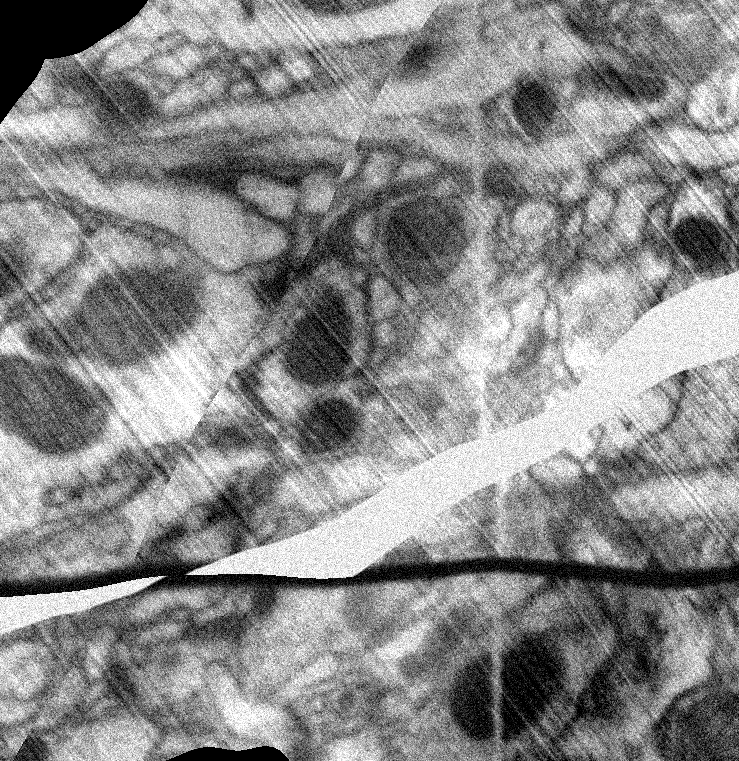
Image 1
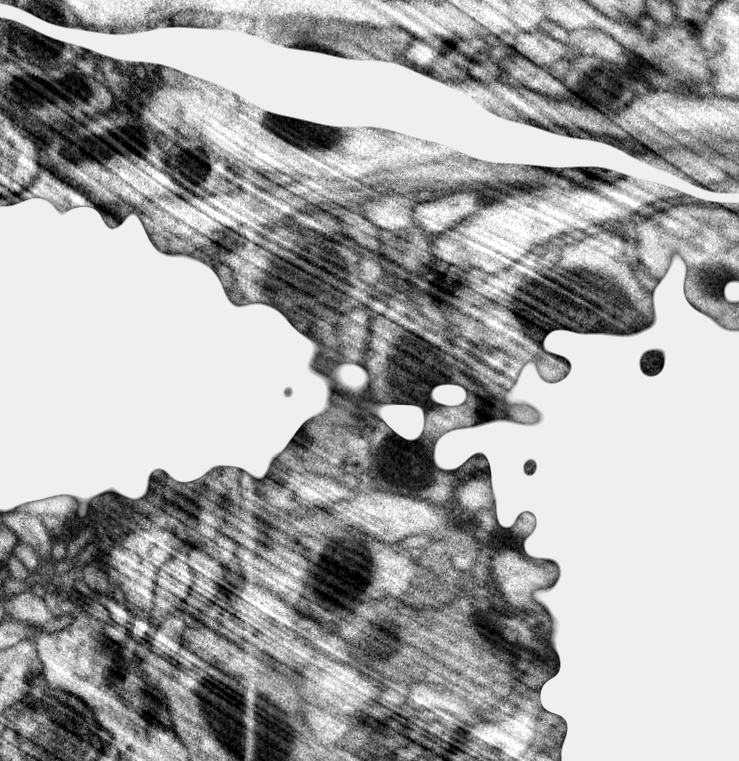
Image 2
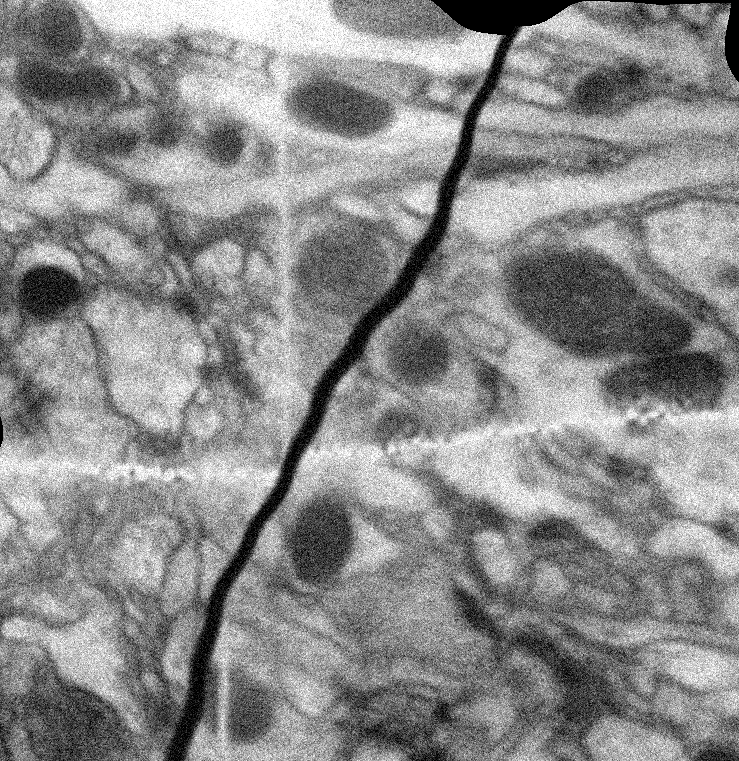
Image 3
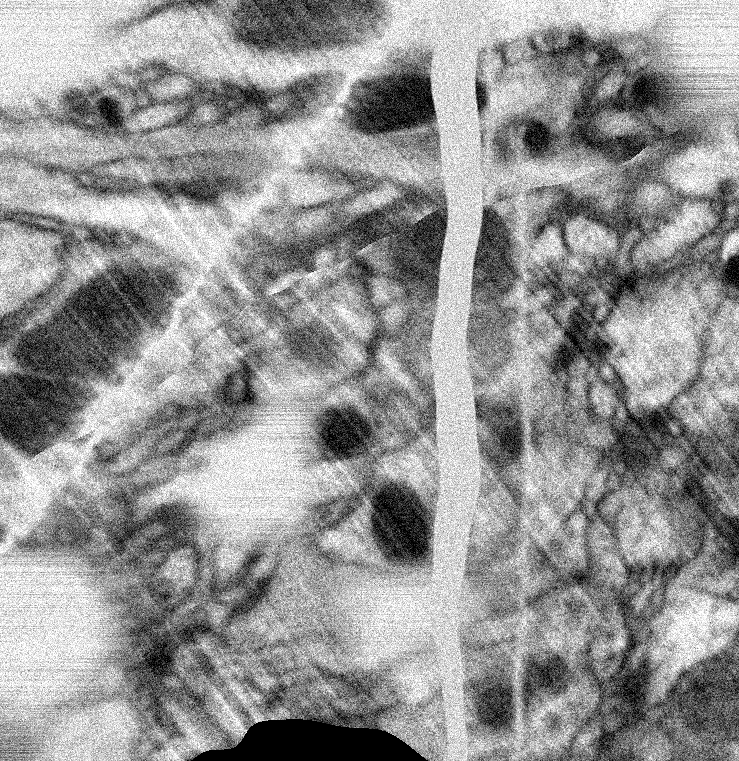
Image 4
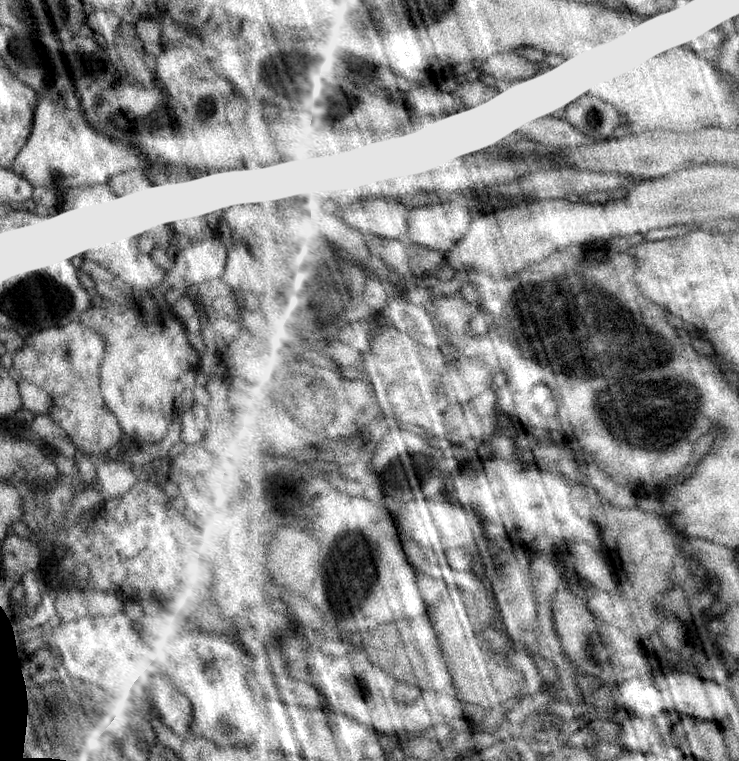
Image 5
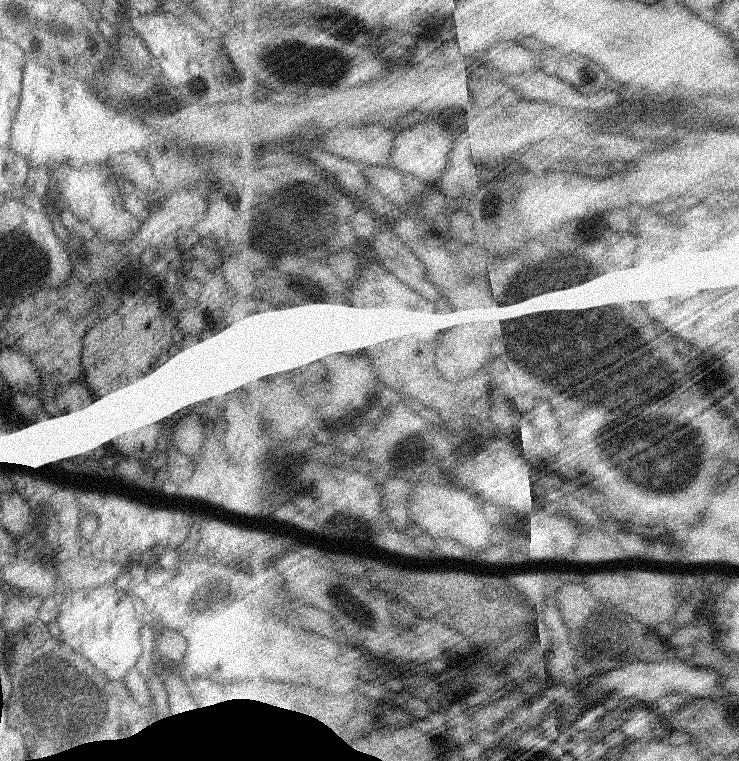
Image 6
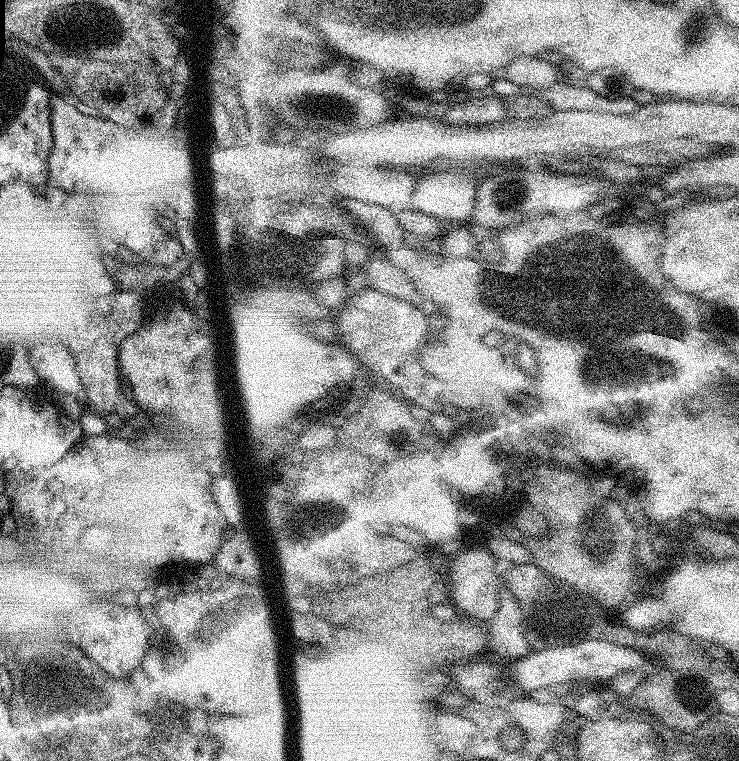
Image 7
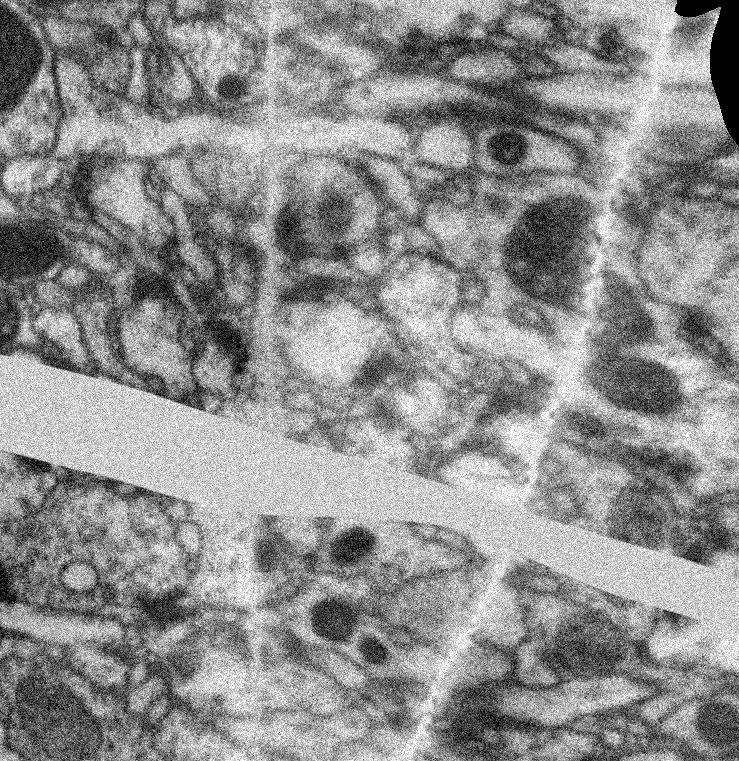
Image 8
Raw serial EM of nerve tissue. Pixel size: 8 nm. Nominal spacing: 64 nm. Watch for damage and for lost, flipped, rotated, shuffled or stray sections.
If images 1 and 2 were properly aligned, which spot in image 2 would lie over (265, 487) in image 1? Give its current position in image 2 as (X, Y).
(463, 521)

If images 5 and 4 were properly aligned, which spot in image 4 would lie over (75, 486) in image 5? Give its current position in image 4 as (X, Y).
(715, 461)

